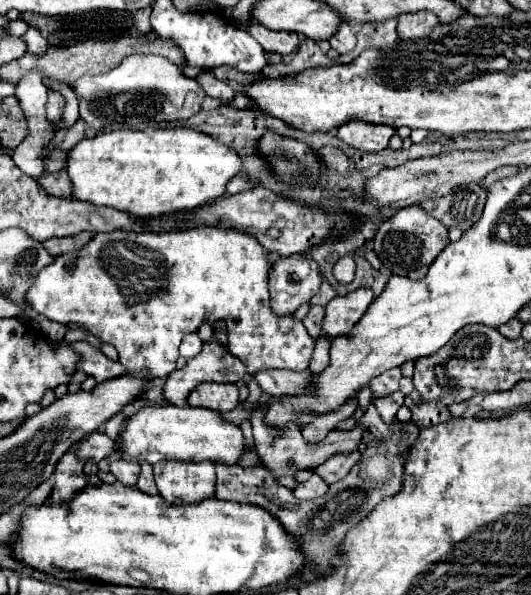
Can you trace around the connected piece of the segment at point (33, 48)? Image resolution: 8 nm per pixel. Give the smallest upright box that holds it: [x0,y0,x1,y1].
[24,27,48,57]

